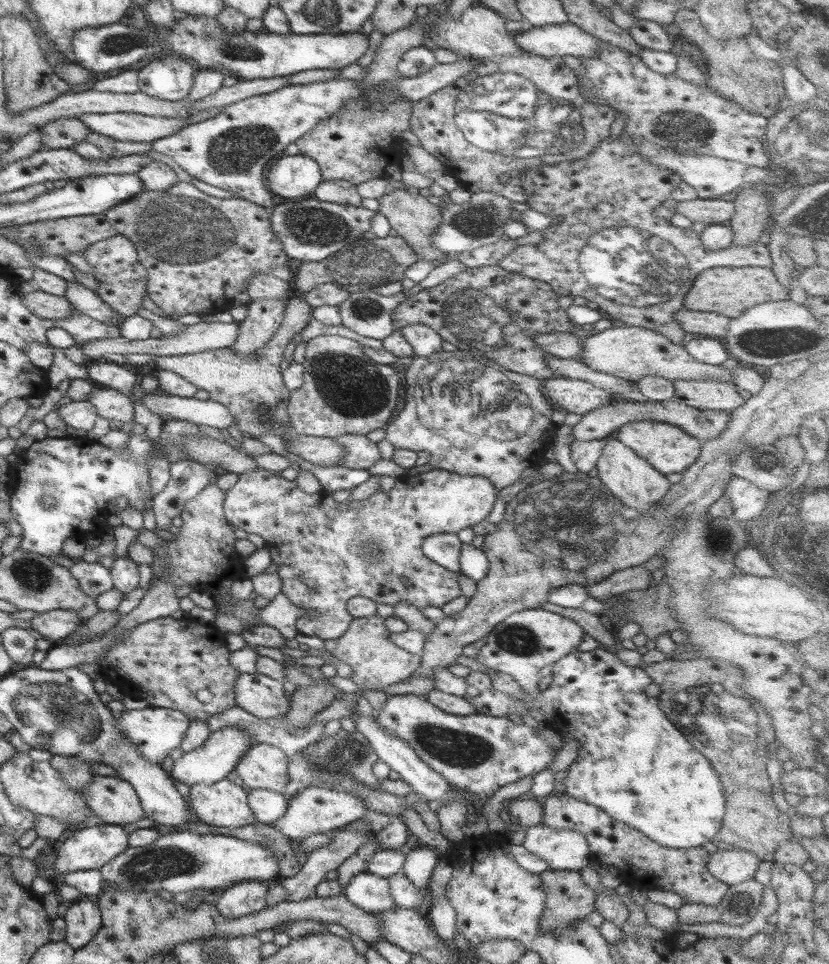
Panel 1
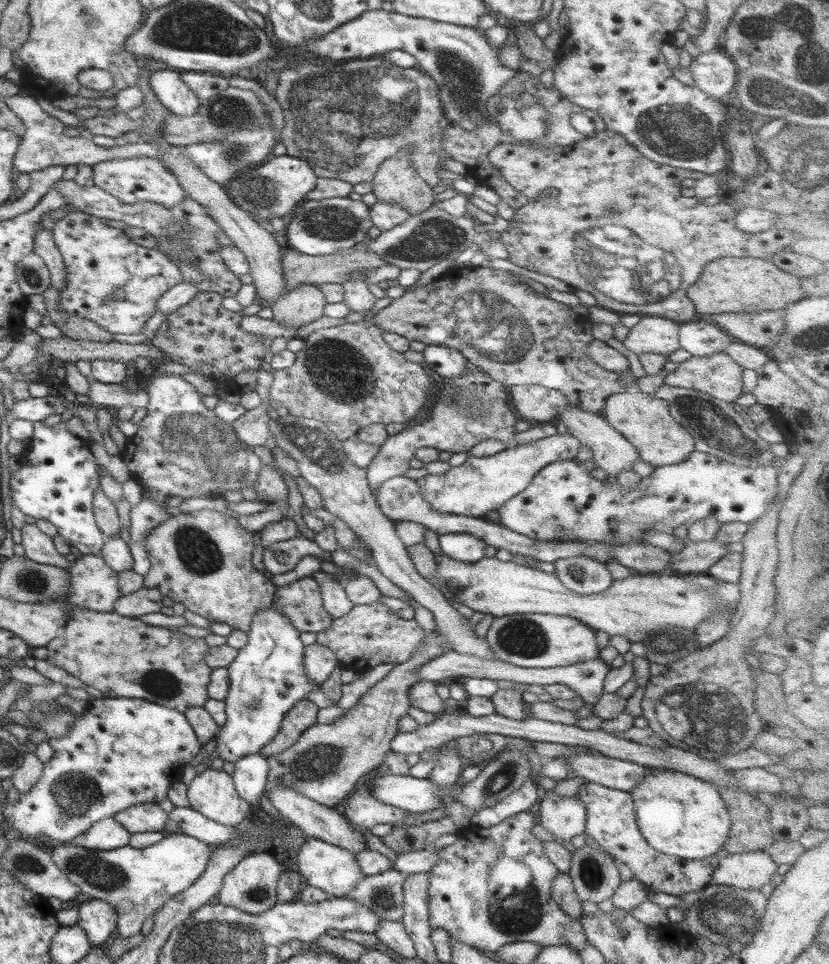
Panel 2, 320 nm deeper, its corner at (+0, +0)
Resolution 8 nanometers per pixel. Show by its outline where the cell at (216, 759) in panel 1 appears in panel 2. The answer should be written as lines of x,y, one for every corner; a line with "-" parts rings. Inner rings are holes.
276,604
258,610
251,619
246,641
227,670
229,686
223,698
226,721
219,727
215,739
218,758
234,763
242,756
257,753
279,730
283,715
304,696
319,687
307,680
302,667
303,644
299,631
284,614
276,611

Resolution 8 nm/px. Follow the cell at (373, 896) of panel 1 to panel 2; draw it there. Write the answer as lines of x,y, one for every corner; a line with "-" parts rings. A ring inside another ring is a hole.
304,838
297,852
295,866
305,885
323,890
331,897
343,897
364,877
357,867
354,854
317,838

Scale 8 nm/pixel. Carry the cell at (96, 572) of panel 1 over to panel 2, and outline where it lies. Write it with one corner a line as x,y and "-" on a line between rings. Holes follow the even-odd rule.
25,523
20,529
20,537
24,556
29,560
66,570
70,562
53,548
52,539
39,531
34,524

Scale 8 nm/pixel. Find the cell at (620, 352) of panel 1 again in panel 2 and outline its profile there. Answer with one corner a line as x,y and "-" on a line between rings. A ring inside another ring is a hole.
655,316
641,317
627,334
623,346
633,354
659,354
667,358
678,350
679,324

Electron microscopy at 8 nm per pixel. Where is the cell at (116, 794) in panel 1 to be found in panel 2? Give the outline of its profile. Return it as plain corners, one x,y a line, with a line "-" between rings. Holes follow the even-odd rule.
151,802
131,806
112,818
130,834
163,833
163,826
168,820
166,813
158,804

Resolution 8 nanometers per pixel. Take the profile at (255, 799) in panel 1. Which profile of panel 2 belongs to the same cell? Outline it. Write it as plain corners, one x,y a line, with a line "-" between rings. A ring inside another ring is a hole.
258,752
238,758
233,763
231,781
236,794
248,805
259,802
267,782
267,761

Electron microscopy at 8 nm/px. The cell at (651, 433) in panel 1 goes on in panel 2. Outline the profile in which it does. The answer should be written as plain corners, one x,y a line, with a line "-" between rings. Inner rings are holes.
623,392
611,394
603,405
607,424
616,430
639,453
639,460
655,468
683,462
695,450
693,437
675,422
668,411
667,403
648,394

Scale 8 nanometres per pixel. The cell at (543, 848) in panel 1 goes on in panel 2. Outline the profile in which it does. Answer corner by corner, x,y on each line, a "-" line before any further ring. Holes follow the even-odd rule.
546,792
539,802
538,824
555,837
555,842
569,842
574,836
583,834
585,822
585,806
573,797
561,798

